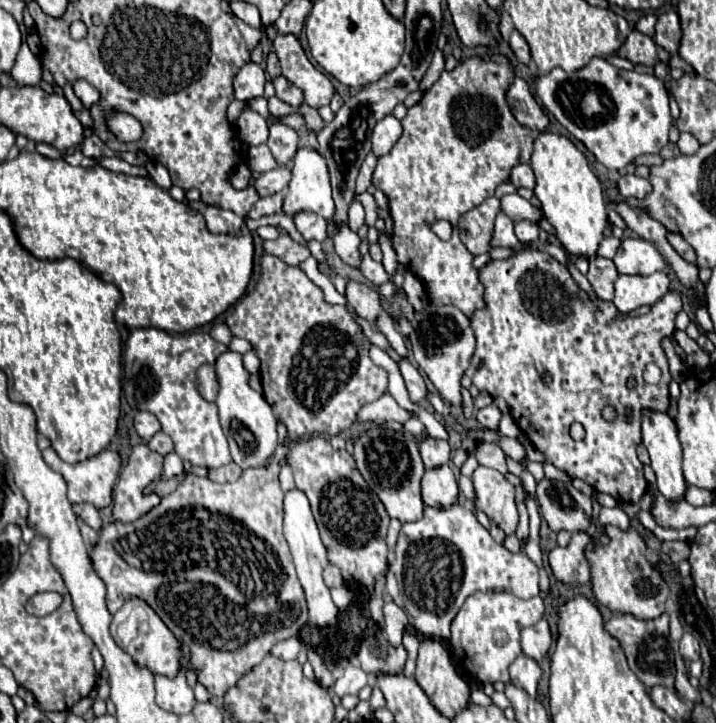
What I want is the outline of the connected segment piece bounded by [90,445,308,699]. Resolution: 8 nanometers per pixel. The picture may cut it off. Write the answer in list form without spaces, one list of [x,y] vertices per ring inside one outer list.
[[[278,445],[276,453],[272,455],[272,461],[268,463],[268,469],[246,469],[240,475],[240,479],[236,479],[234,483],[222,483],[220,485],[220,483],[208,481],[204,477],[186,475],[170,495],[162,497],[162,501],[152,511],[148,511],[146,515],[142,515],[140,519],[130,521],[130,523],[114,521],[108,527],[104,527],[100,531],[98,545],[90,551],[94,569],[100,575],[100,579],[104,581],[104,585],[108,587],[108,595],[106,595],[108,611],[116,613],[132,597],[138,597],[138,599],[146,601],[158,613],[158,617],[166,623],[166,627],[174,633],[174,637],[178,641],[182,641],[182,645],[184,645],[184,649],[188,651],[188,657],[190,657],[188,659],[190,661],[190,669],[196,671],[198,681],[216,699],[224,697],[224,693],[232,685],[236,685],[236,681],[240,677],[244,677],[252,667],[256,667],[258,663],[262,663],[262,659],[270,655],[272,647],[278,641],[284,641],[284,639],[290,639],[290,637],[298,637],[298,631],[308,621],[308,607],[306,607],[306,599],[304,599],[304,589],[302,589],[302,585],[300,585],[300,581],[296,577],[296,571],[294,571],[294,565],[292,565],[292,555],[290,555],[288,543],[286,543],[284,533],[282,533],[284,491],[280,489],[280,483],[278,483],[278,471],[280,471],[280,459],[286,457],[288,453],[290,453],[288,445]]]

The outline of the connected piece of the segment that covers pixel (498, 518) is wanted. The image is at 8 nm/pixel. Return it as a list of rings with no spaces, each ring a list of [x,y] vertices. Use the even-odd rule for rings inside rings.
[[[478,467],[472,475],[476,509],[484,511],[506,535],[518,527],[518,509],[514,503],[514,485],[496,469]]]

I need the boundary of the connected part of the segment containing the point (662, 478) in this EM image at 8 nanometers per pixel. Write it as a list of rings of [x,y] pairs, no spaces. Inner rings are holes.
[[[644,411],[642,441],[644,441],[644,445],[646,445],[648,453],[650,453],[650,459],[652,459],[652,469],[656,473],[658,491],[670,501],[684,499],[686,481],[684,481],[684,475],[682,475],[682,447],[680,447],[680,441],[678,441],[678,431],[676,431],[674,421],[666,413]]]

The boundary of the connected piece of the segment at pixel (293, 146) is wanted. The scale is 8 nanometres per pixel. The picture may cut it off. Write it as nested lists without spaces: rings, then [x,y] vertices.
[[[280,123],[270,125],[268,147],[270,147],[274,159],[280,165],[286,165],[298,149],[298,133],[294,129],[288,129],[286,125],[280,125]]]

